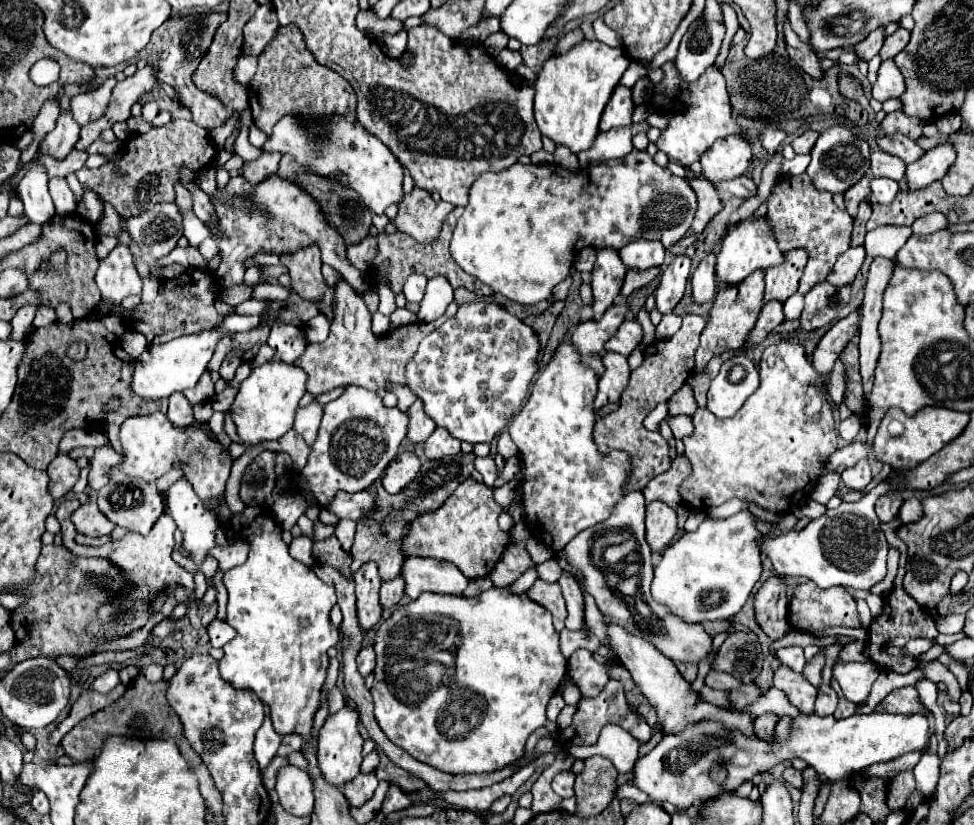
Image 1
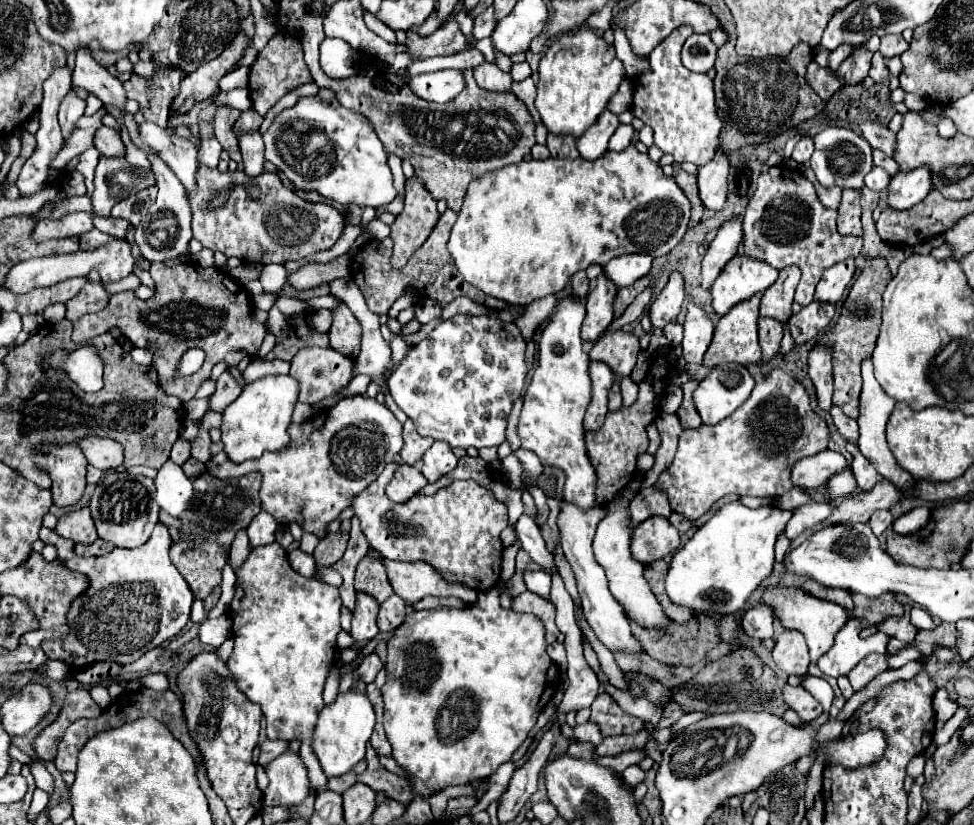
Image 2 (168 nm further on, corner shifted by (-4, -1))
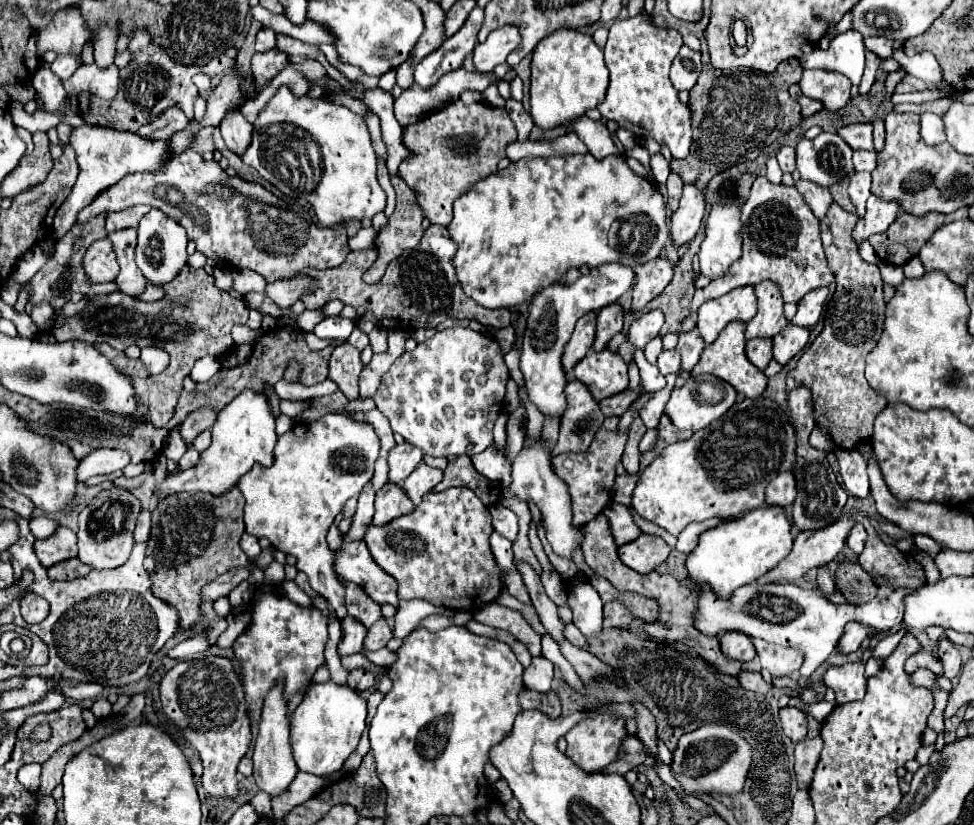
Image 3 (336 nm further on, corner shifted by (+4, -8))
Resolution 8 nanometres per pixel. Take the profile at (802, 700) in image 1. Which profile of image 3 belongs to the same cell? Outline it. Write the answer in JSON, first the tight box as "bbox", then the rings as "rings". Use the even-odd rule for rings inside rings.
{"bbox":[781,706,807,744],"rings":[[[785,706],[781,708],[781,726],[787,738],[791,738],[795,744],[805,740],[807,736],[807,718],[801,710],[793,708],[793,706]]]}

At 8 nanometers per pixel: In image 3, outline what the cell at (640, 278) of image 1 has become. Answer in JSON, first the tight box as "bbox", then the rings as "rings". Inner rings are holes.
{"bbox":[593,304,623,352],"rings":[[[611,304],[597,314],[597,334],[593,342],[593,350],[601,352],[607,348],[607,342],[623,330],[623,308],[619,304]]]}

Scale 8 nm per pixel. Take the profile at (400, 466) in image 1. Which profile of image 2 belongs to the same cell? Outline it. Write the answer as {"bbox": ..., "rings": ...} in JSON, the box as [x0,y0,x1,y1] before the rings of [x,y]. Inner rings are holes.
{"bbox":[387,463,427,503],"rings":[[[403,463],[397,467],[393,481],[387,485],[387,497],[391,501],[403,503],[403,501],[409,501],[425,485],[427,485],[427,479],[423,477],[423,473],[417,467]]]}

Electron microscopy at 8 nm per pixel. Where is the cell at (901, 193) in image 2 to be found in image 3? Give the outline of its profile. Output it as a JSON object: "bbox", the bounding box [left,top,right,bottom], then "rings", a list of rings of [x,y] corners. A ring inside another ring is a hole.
{"bbox":[851,196,899,246],"rings":[[[871,196],[867,200],[867,214],[857,220],[851,238],[859,246],[863,240],[869,240],[873,234],[881,234],[889,228],[889,224],[897,218],[899,208],[897,204],[885,204],[885,200],[877,200]]]}

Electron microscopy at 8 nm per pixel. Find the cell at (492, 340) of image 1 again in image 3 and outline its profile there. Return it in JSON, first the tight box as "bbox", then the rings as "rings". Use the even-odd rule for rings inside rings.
{"bbox":[373,326,509,456],"rings":[[[453,326],[437,332],[433,338],[417,344],[415,350],[405,352],[381,378],[373,400],[377,408],[391,422],[393,432],[401,434],[405,442],[423,450],[429,456],[473,456],[493,444],[493,424],[497,414],[503,410],[505,384],[509,380],[503,354],[493,338],[483,336],[475,330]]]}

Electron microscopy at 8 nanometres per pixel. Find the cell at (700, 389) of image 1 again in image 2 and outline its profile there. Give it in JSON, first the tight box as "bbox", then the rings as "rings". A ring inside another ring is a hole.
{"bbox":[677,381,701,429],"rings":[[[687,381],[681,385],[685,397],[683,397],[683,403],[681,407],[677,409],[677,415],[681,417],[681,423],[683,423],[683,429],[689,429],[689,427],[697,427],[701,425],[701,417],[695,409],[695,403],[693,403],[693,381]]]}

